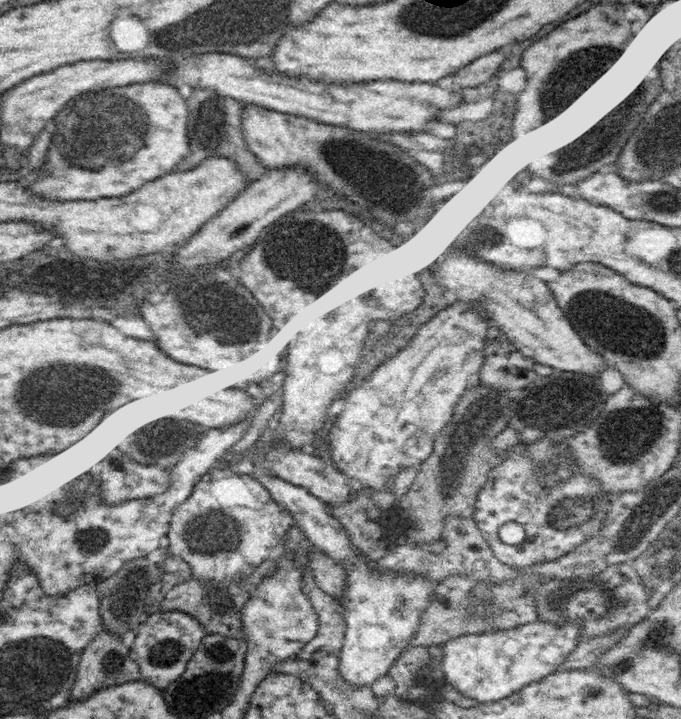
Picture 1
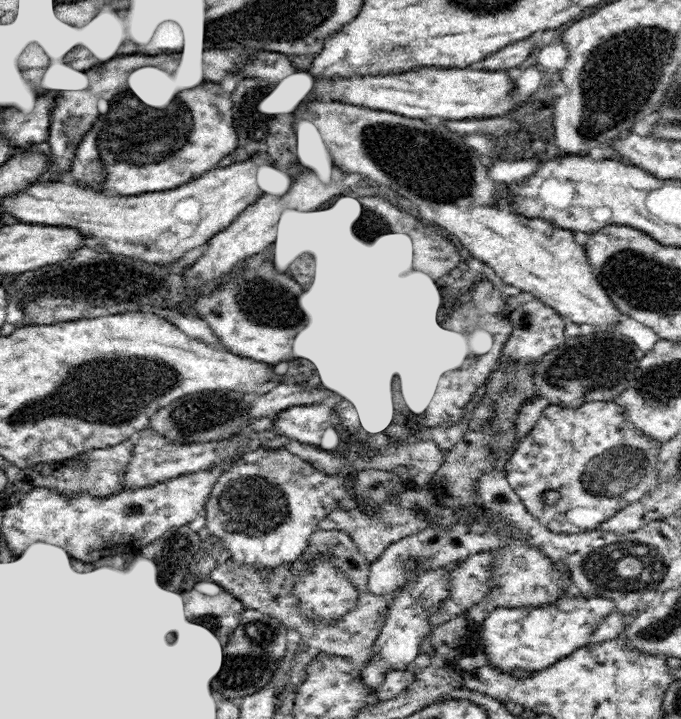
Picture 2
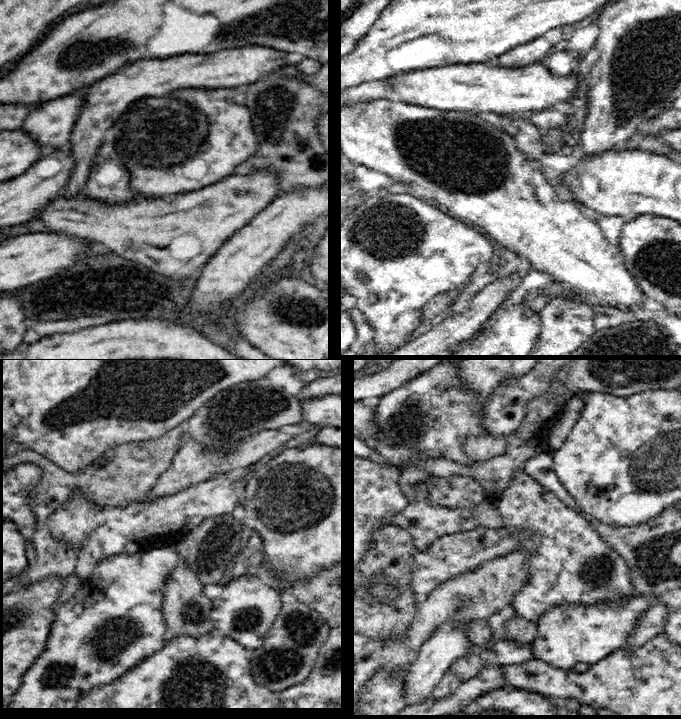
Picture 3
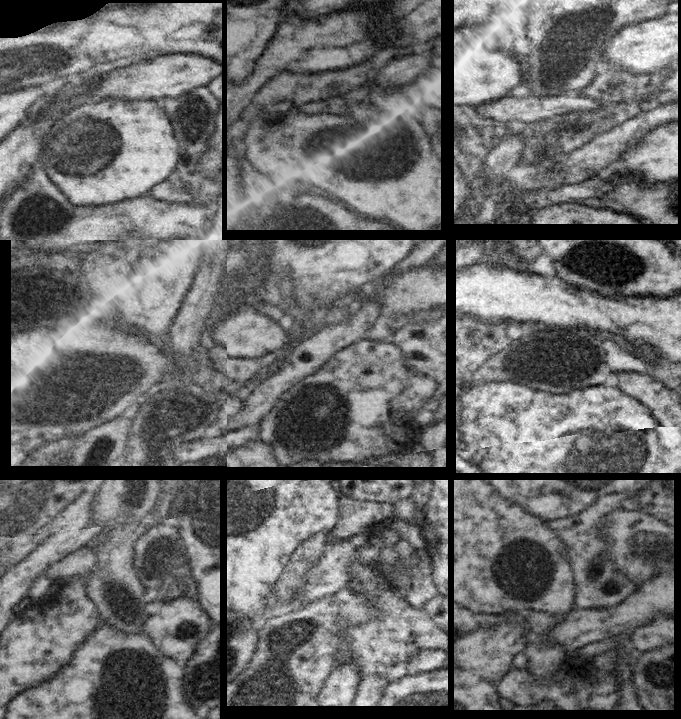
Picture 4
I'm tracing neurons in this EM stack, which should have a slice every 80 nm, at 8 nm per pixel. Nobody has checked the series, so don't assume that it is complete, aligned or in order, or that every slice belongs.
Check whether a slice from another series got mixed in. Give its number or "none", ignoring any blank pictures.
none

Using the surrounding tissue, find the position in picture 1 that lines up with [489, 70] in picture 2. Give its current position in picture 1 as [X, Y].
[451, 89]

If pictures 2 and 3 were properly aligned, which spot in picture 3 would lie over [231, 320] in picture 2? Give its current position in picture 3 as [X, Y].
[251, 322]

